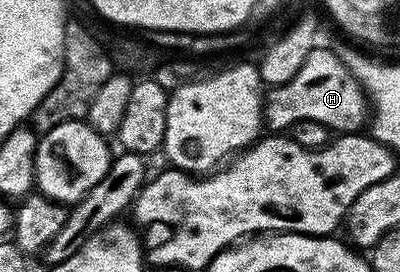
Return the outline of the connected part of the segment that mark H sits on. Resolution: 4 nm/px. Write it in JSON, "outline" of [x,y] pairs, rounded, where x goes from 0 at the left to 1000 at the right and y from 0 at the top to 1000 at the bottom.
{"outline":[[[793,169],[763,213],[753,257],[723,287],[723,301],[685,313],[658,357],[658,452],[680,489],[715,489],[743,449],[803,449],[830,489],[838,493],[888,493],[900,482],[898,471],[920,452],[923,441],[923,357],[908,335],[908,320],[893,301],[893,287],[868,250],[855,202],[845,188],[825,191],[808,169]]]}

